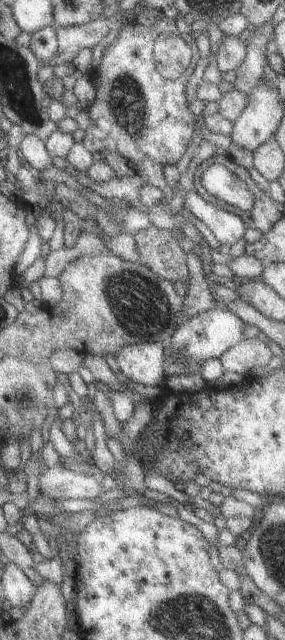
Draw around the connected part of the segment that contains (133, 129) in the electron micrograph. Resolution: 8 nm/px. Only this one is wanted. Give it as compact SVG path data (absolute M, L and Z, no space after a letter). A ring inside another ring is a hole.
M164 16L154 26L133 23L120 31L119 37L107 45L103 61L94 73L98 97L89 108L91 123L84 142L92 153L110 149L138 166L145 159L156 160L161 166L177 165L189 151L197 135L197 119L189 108L189 83L201 51L194 35L181 33L176 19ZM162 34L181 35L194 49L195 62L179 79L166 79L156 65L156 44Z

